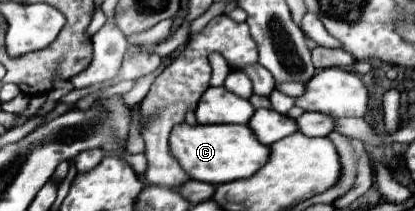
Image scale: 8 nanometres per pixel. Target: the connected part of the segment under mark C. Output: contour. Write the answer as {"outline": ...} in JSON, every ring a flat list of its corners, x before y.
{"outline":[[183,121,173,127,169,147,171,155,191,179,211,185,251,177,261,165,265,165,269,155,269,147,261,145,247,125,189,125]]}

